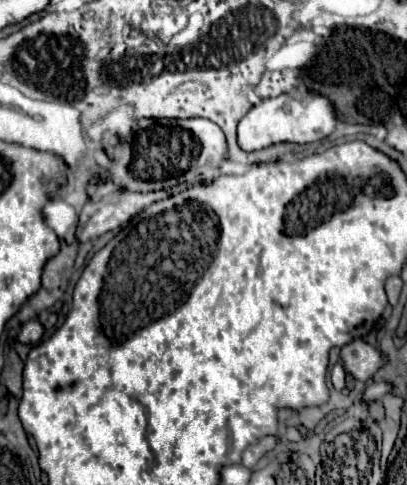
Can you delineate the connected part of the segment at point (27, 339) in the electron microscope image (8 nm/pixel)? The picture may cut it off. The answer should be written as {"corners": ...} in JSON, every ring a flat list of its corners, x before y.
{"corners":[[29,320,19,332,19,342,33,346,41,340,41,336,43,336,43,326,39,324,39,320]]}

